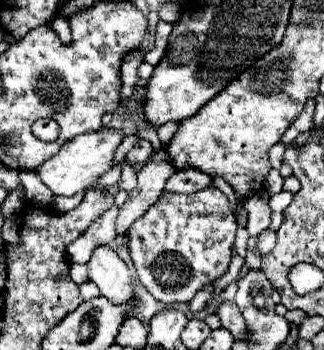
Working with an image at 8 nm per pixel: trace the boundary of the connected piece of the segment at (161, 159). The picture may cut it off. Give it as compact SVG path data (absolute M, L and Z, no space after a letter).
M162 145L148 163L138 171L138 187L130 193L128 201L120 207L118 219L116 219L116 233L126 233L126 229L148 209L148 203L152 199L160 197L160 191L164 191L166 181L176 173L176 167L166 151L166 145Z

